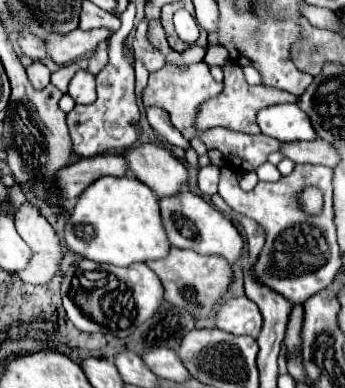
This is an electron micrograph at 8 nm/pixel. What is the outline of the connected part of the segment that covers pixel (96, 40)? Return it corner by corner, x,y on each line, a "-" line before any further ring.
75,29
69,35
45,35
45,45
49,49
49,55
55,63
67,65
77,59
83,59
85,55
89,57
95,53
97,45
113,35
111,29
93,29
93,31
81,31

